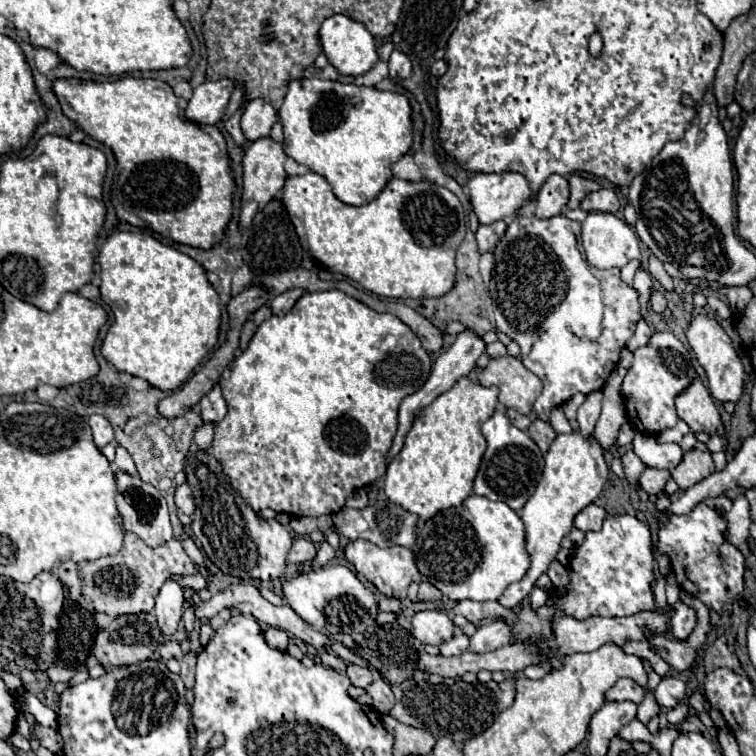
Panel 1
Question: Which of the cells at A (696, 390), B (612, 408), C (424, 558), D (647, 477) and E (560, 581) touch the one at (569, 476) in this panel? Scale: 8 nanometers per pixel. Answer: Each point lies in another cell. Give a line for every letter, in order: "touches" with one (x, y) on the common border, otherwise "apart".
A: apart
B: touches (597, 442)
C: touches (525, 550)
D: apart
E: touches (549, 567)

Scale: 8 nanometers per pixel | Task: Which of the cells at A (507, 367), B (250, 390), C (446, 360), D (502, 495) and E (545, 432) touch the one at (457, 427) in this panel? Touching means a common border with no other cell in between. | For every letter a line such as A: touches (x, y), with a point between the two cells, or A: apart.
A: touches (492, 385)
B: touches (385, 469)
C: touches (420, 410)
D: touches (484, 450)
E: apart

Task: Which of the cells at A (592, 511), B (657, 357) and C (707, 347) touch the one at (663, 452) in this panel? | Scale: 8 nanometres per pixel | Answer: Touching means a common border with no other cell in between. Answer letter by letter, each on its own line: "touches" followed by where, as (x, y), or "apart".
A: apart
B: touches (646, 433)
C: apart

